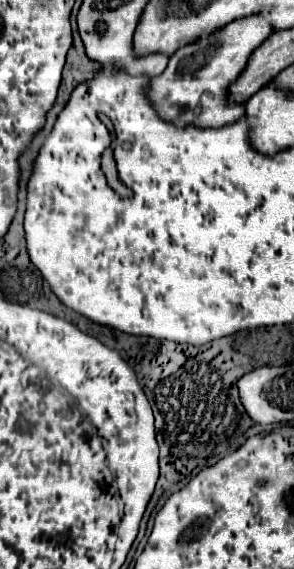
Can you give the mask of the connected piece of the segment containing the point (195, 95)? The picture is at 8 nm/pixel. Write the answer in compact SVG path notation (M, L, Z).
M247 16L245 20L233 20L209 36L201 36L193 44L185 44L169 58L165 72L151 82L149 100L165 120L173 120L179 126L197 124L197 126L225 126L233 120L239 120L245 114L245 106L239 106L227 92L245 70L245 62L261 46L273 28L265 24L265 16Z

